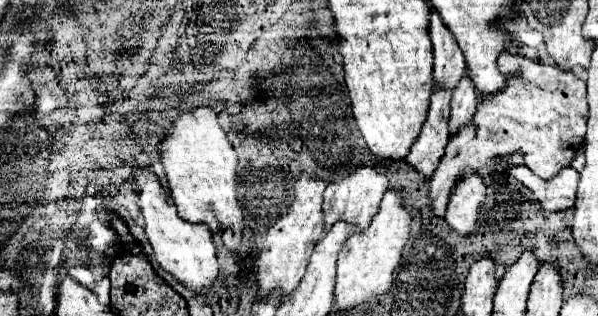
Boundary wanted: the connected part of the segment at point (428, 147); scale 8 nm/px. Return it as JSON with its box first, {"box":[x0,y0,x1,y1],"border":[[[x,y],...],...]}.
{"box":[406,86,452,178],"border":[[[442,86],[432,88],[430,108],[426,114],[426,122],[422,124],[418,140],[412,144],[406,162],[418,168],[426,178],[434,174],[438,160],[444,154],[444,148],[450,140],[448,118],[450,118],[450,100],[452,92]]]}

